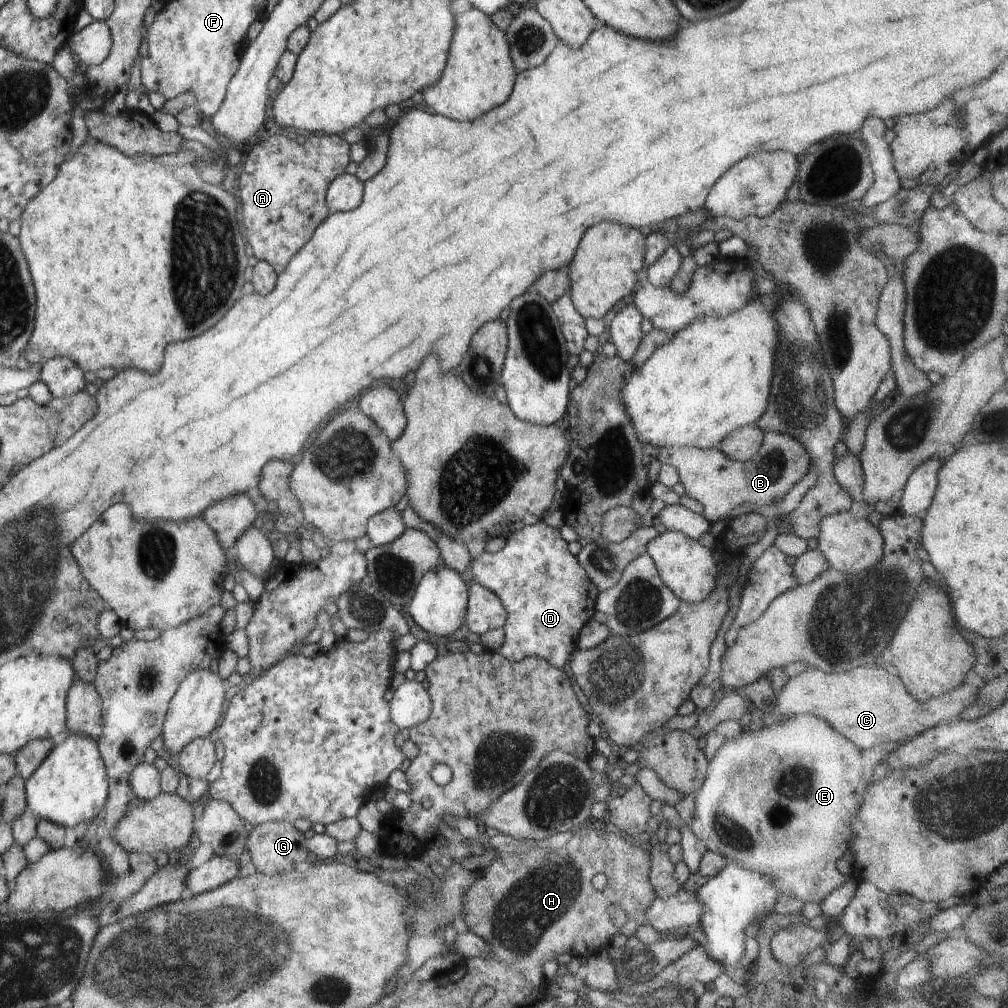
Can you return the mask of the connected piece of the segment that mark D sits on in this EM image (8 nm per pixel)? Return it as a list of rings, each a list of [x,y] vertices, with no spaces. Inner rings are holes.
[[[543,521],[519,529],[515,527],[509,531],[504,548],[494,554],[480,552],[472,560],[466,577],[468,581],[477,582],[496,594],[508,612],[503,628],[504,644],[499,650],[502,656],[514,662],[520,662],[529,656],[540,657],[560,670],[563,670],[566,661],[577,648],[580,630],[594,616],[596,598],[600,594],[594,582],[590,582],[588,574],[584,572],[576,556],[568,549],[568,542],[560,536],[559,529],[552,528]]]

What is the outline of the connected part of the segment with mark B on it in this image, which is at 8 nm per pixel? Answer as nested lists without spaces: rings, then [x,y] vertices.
[[[776,430],[764,432],[764,439],[756,456],[746,462],[728,458],[719,447],[704,450],[696,447],[660,446],[656,449],[656,456],[662,464],[670,464],[678,470],[685,494],[702,502],[703,516],[711,524],[724,519],[728,512],[742,502],[754,504],[758,510],[761,506],[776,504],[808,474],[811,467],[804,446],[794,437]]]

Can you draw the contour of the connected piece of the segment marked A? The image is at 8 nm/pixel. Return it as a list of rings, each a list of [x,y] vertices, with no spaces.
[[[285,133],[259,140],[250,150],[240,178],[236,181],[240,196],[240,224],[244,226],[242,232],[246,236],[249,252],[259,261],[270,263],[277,275],[286,270],[290,259],[312,238],[314,230],[331,213],[326,206],[326,191],[332,180],[347,172],[349,146],[341,136],[309,133],[304,144],[298,144],[292,134]]]

